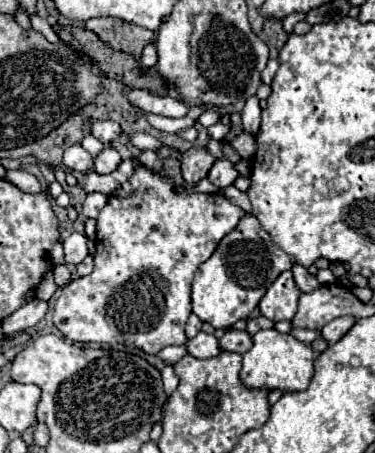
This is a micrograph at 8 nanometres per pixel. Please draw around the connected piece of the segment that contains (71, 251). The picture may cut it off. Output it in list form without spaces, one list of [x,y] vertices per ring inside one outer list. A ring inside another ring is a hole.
[[[77,232],[67,236],[63,246],[65,246],[65,264],[71,264],[71,266],[83,262],[83,258],[89,254],[87,252],[87,238]]]

